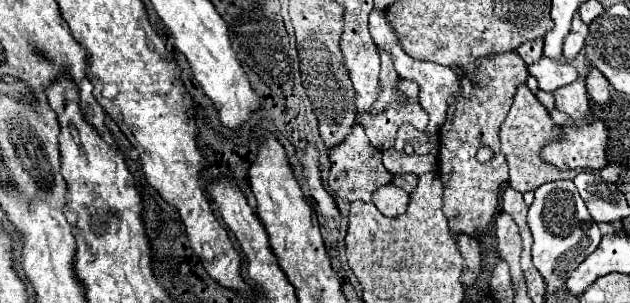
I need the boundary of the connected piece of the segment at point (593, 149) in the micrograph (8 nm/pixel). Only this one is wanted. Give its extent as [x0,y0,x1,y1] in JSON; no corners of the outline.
[540,80,610,170]

